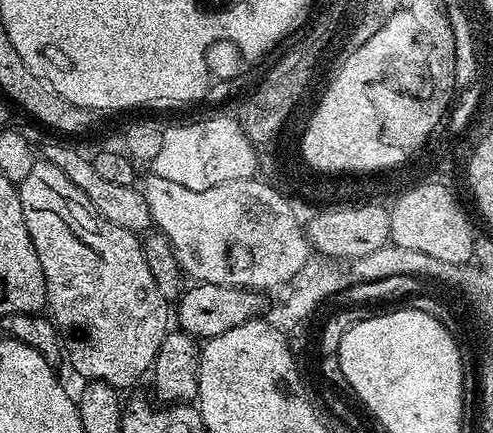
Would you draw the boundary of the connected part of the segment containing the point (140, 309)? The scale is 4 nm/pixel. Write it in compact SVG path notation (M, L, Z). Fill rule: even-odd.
M48 160L34 161L31 172L19 184L19 193L23 220L43 268L47 310L59 331L67 362L69 358L74 372L82 374L82 379L106 382L118 388L135 385L152 371L160 345L171 330L171 306L163 292L159 292L151 268L147 268L142 239L132 230L111 224L67 180L67 172L55 168Z

